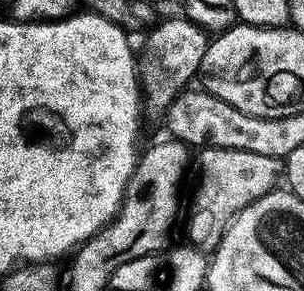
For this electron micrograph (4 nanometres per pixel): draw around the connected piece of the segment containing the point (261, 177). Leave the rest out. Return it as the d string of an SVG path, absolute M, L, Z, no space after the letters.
M205 147L199 155L199 184L195 187L195 196L191 199L191 216L187 219L186 242L204 253L214 253L219 247L221 237L226 233L232 219L253 201L265 197L265 193L276 190L281 179L280 160L265 157L262 153L245 153L237 149L221 149L220 147Z

